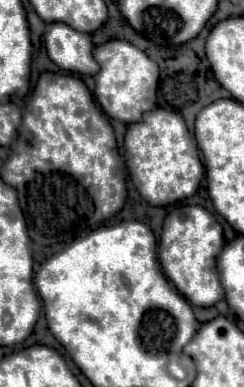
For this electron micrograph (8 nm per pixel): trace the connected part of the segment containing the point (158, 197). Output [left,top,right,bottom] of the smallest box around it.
[124,107,204,207]

